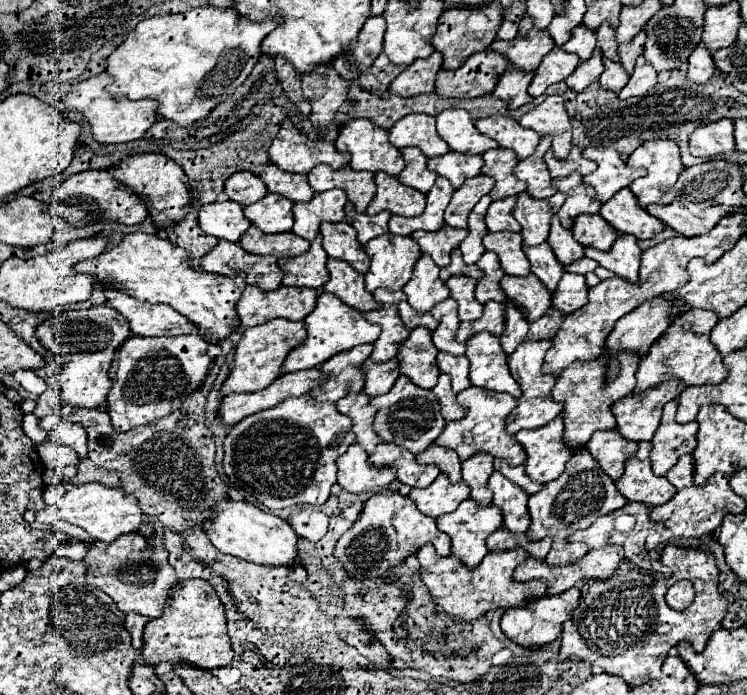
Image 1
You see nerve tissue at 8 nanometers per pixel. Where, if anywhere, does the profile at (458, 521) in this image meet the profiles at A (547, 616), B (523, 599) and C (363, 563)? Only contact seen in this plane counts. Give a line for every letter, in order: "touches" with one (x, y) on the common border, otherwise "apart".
A: apart
B: touches (464, 566)
C: touches (444, 533)

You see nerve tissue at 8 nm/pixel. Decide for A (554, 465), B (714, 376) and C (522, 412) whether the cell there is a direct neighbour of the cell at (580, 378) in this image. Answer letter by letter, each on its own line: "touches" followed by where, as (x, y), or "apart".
A: touches (561, 435)
B: touches (635, 375)
C: touches (555, 400)

